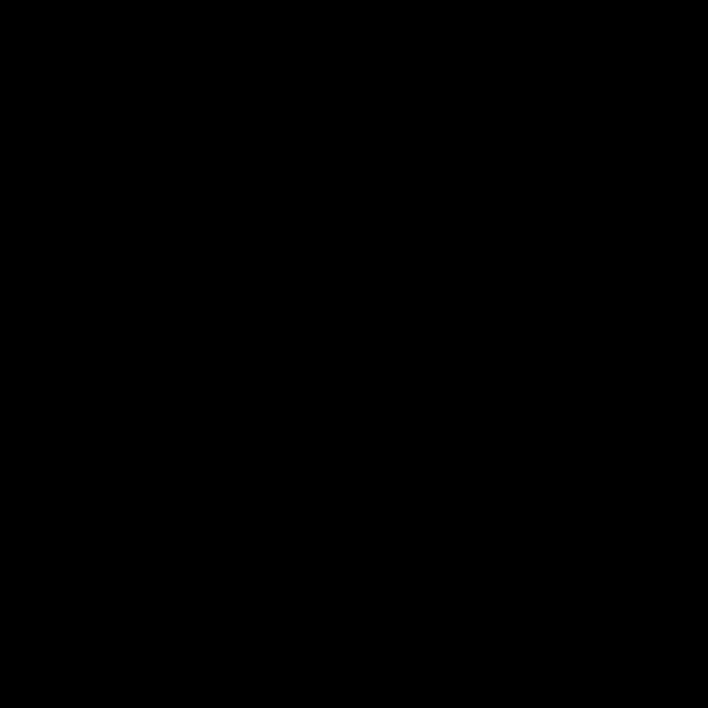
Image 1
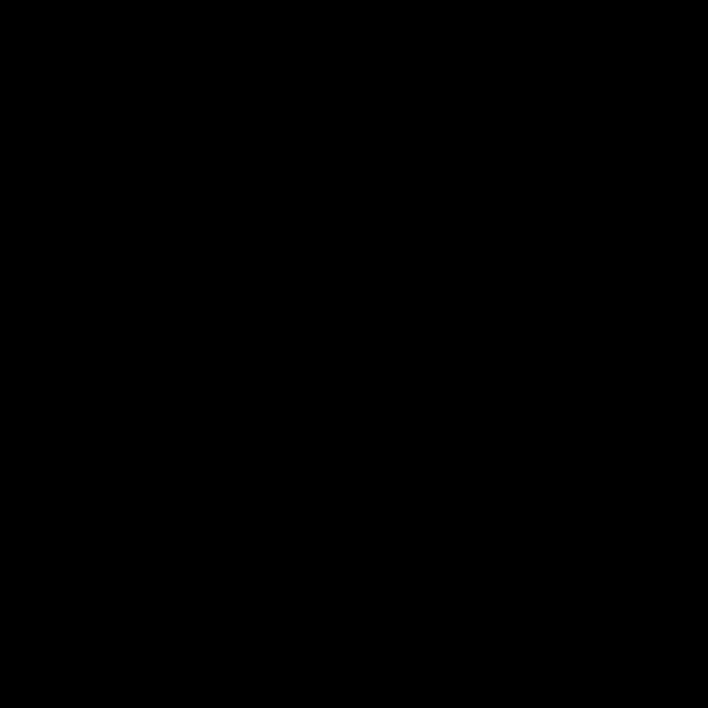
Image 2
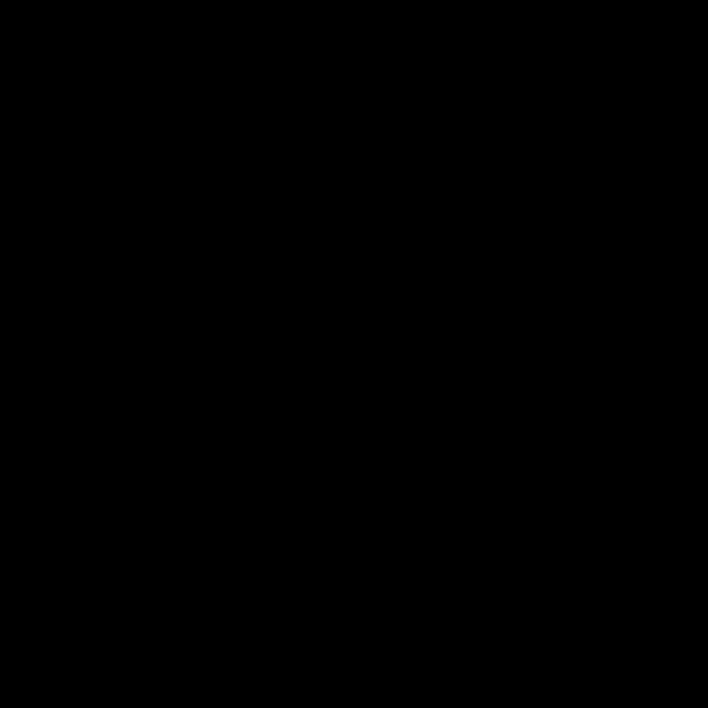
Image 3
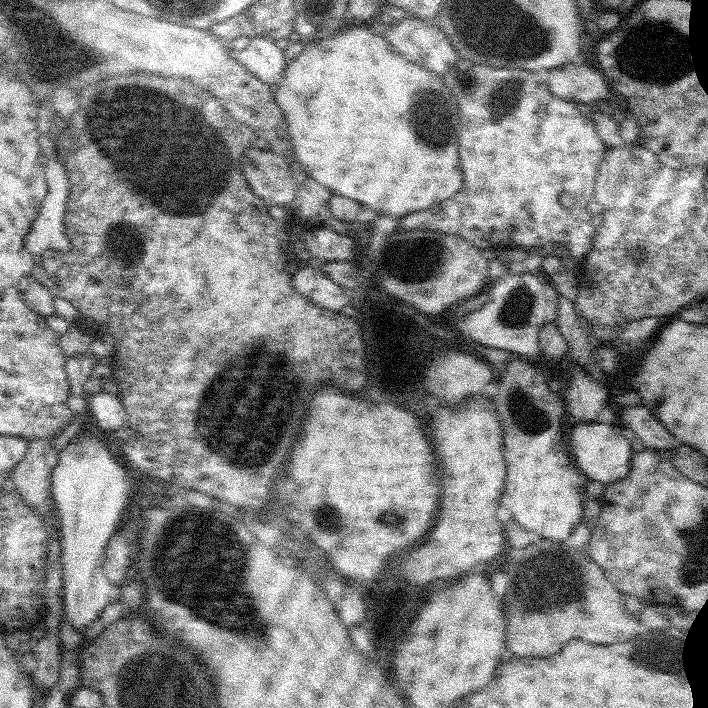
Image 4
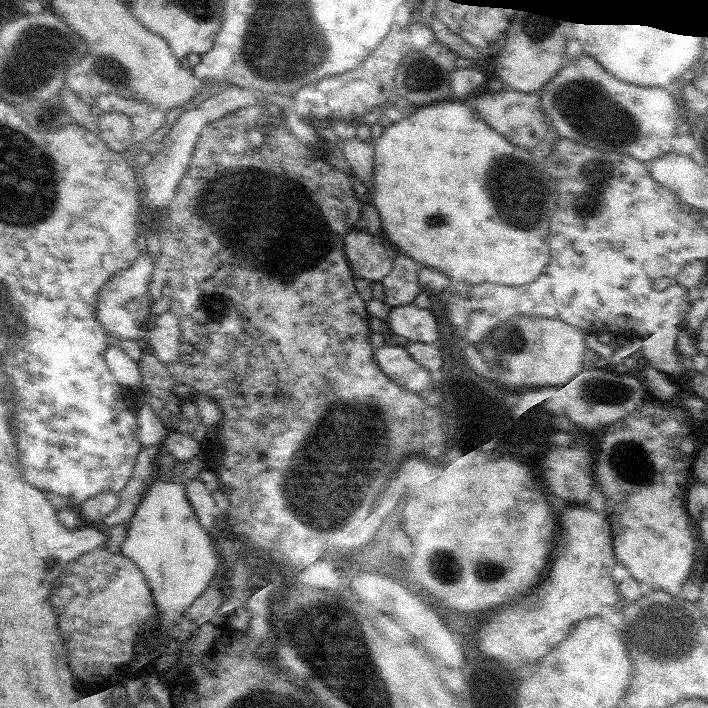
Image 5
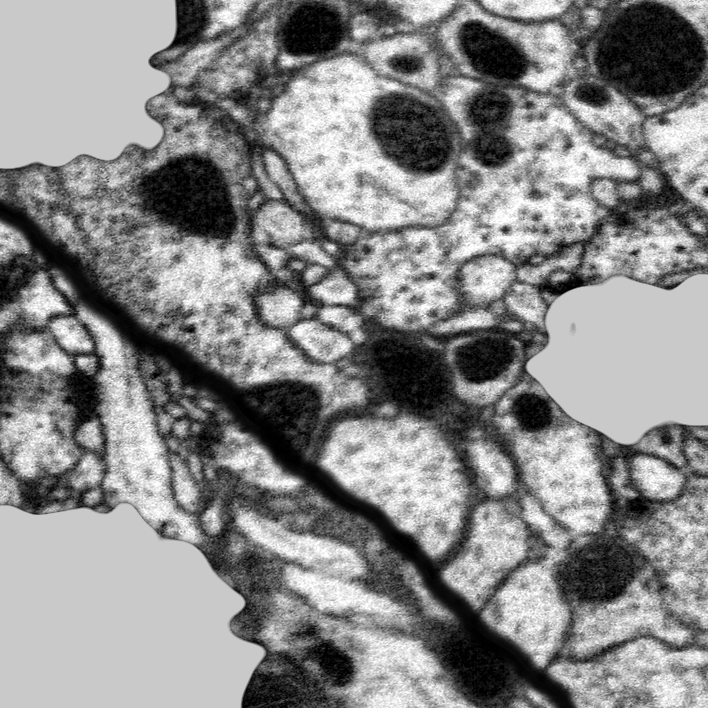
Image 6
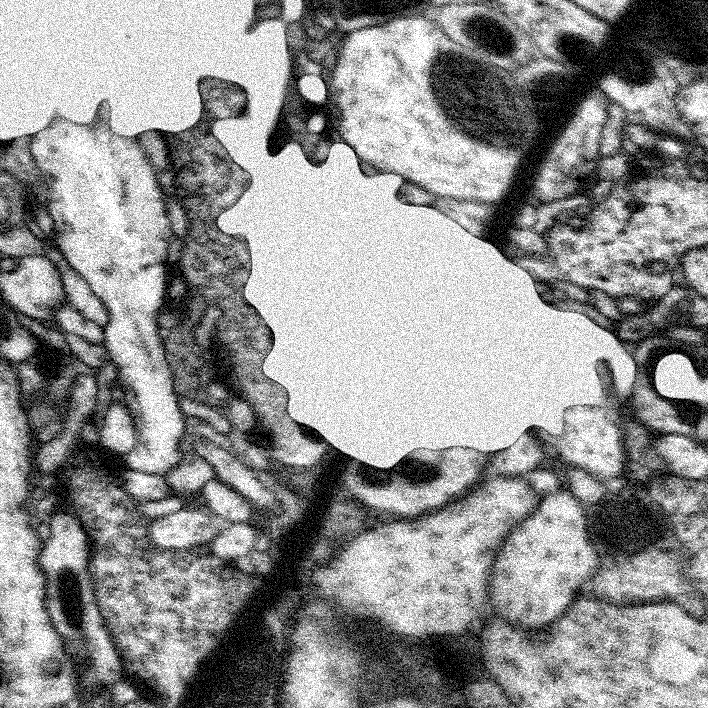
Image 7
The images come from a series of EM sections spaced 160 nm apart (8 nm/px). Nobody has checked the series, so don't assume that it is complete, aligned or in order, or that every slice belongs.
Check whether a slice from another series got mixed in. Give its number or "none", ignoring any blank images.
none

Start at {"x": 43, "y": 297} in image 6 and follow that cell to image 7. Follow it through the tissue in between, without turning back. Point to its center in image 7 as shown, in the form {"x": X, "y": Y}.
{"x": 36, "y": 289}

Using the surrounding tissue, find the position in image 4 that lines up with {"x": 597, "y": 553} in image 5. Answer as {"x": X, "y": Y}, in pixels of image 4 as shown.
{"x": 482, "y": 482}

